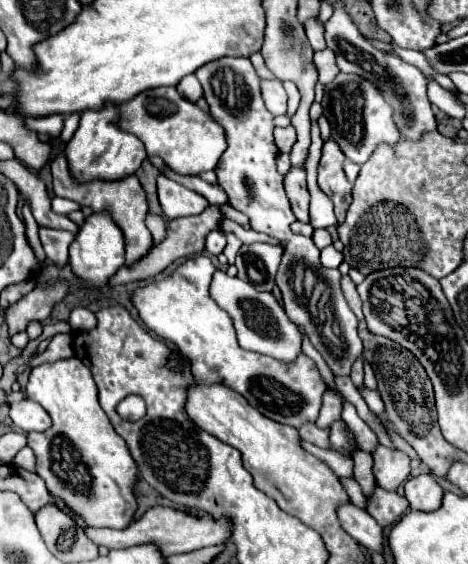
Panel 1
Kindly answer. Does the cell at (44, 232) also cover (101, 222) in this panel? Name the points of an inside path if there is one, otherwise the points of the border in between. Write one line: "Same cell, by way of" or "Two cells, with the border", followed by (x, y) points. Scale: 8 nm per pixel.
Two cells, with the border (68, 261), (68, 250), (71, 246), (71, 243), (74, 241), (75, 234)

